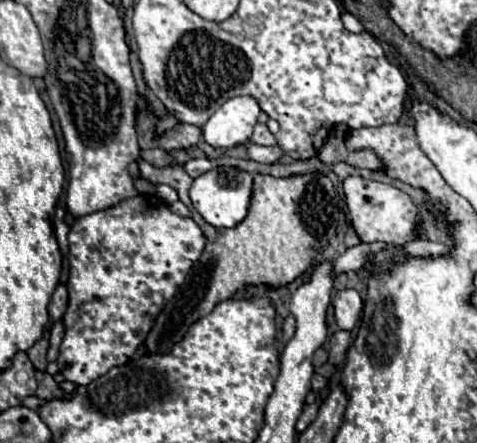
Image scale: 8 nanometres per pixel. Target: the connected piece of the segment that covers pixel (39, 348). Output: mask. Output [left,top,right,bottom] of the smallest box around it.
[27,338,49,370]

